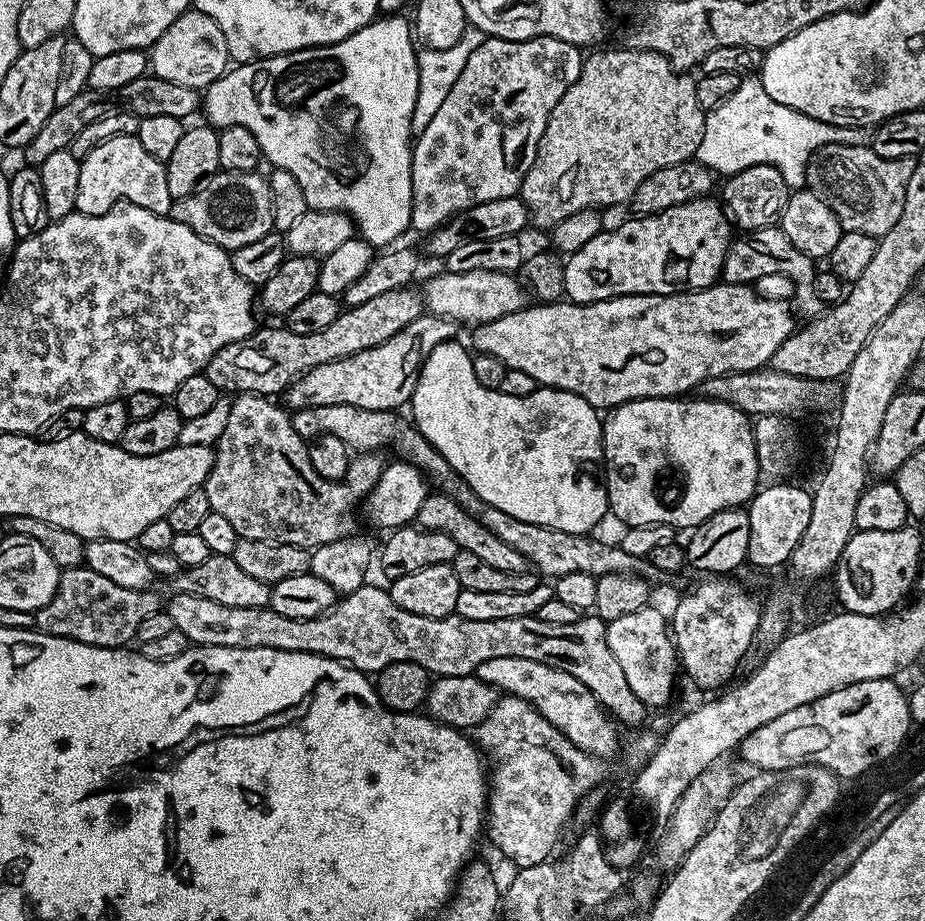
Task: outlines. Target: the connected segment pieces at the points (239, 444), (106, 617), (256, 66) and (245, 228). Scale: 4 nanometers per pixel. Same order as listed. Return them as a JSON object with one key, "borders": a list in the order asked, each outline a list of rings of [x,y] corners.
{"borders":[[[[255,392],[239,393],[232,400],[226,430],[214,445],[214,466],[203,486],[213,512],[222,514],[241,540],[277,540],[311,550],[353,535],[358,509],[379,482],[385,457],[362,452],[349,459],[343,480],[322,478],[310,466],[308,444],[292,428],[289,413],[272,403],[276,402]]],[[[87,566],[66,568],[61,571],[54,598],[36,611],[36,628],[51,636],[70,638],[90,646],[122,648],[136,640],[138,625],[161,608],[162,600],[160,604],[156,590],[130,590],[126,586],[117,586],[110,578],[94,574]]],[[[400,14],[377,18],[347,36],[345,40],[339,40],[336,44],[326,44],[322,48],[303,48],[281,56],[268,56],[264,60],[251,60],[249,64],[239,65],[240,76],[222,75],[202,92],[202,116],[204,112],[203,119],[211,127],[219,130],[226,126],[246,126],[246,130],[250,130],[250,134],[258,138],[261,157],[267,163],[269,160],[272,168],[290,170],[290,174],[294,174],[298,186],[302,186],[302,194],[306,194],[306,202],[311,211],[342,212],[345,216],[352,217],[359,235],[376,250],[384,250],[395,245],[399,241],[396,239],[404,231],[407,233],[412,226],[412,119],[414,102],[418,102],[418,48],[414,43],[413,25],[407,19],[404,21],[404,18]]],[[[223,170],[219,172],[215,172],[213,176],[205,180],[203,184],[200,185],[198,190],[194,190],[194,194],[186,194],[180,200],[173,200],[172,202],[172,211],[170,213],[173,220],[177,220],[178,222],[182,222],[182,226],[190,226],[190,230],[194,230],[198,233],[202,238],[206,238],[210,242],[214,242],[218,246],[222,246],[223,248],[229,250],[235,250],[237,248],[241,248],[242,246],[246,246],[249,242],[258,242],[258,238],[262,238],[266,235],[267,232],[273,231],[272,227],[272,195],[270,194],[270,186],[268,185],[267,179],[263,175],[261,175],[259,171],[255,172],[225,172]]]]}

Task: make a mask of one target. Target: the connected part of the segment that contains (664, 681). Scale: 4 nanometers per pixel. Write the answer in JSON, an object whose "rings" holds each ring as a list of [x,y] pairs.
{"rings":[[[655,606],[642,610],[634,610],[634,614],[622,614],[622,618],[607,621],[606,642],[610,642],[610,650],[614,658],[622,665],[622,674],[626,674],[626,682],[630,682],[630,690],[649,709],[660,708],[668,700],[668,695],[676,688],[676,672],[678,676],[678,657],[676,645],[672,639],[669,621]]]}

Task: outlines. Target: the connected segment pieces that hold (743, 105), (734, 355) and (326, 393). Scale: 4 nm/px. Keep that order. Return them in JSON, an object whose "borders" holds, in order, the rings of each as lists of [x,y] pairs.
{"borders":[[[[744,78],[738,90],[734,90],[722,106],[705,115],[702,142],[695,159],[714,174],[721,172],[724,178],[733,176],[738,170],[746,170],[746,166],[772,164],[780,171],[789,189],[800,190],[805,187],[810,158],[819,148],[831,144],[868,146],[872,143],[872,134],[871,127],[834,126],[818,122],[818,118],[810,118],[798,110],[790,110],[790,106],[782,106],[782,102],[774,102],[774,98],[766,94],[759,78]]],[[[717,283],[710,288],[698,288],[685,291],[683,294],[674,296],[615,296],[609,300],[599,300],[593,304],[574,304],[571,302],[557,302],[555,304],[533,303],[525,307],[523,312],[506,314],[502,318],[494,318],[490,322],[477,327],[476,352],[492,352],[494,358],[502,358],[509,368],[524,368],[526,374],[536,379],[537,385],[555,386],[567,392],[579,392],[582,398],[590,402],[590,406],[597,410],[611,410],[626,400],[658,400],[662,394],[688,394],[694,386],[706,382],[708,376],[721,376],[730,374],[733,370],[751,370],[763,368],[766,362],[771,361],[773,352],[778,350],[782,342],[790,335],[793,327],[793,313],[787,303],[771,301],[756,295],[756,289],[752,286],[738,284]]],[[[431,314],[419,316],[406,330],[394,334],[394,338],[386,338],[382,346],[370,346],[370,350],[314,366],[314,370],[302,374],[286,390],[287,407],[295,410],[310,406],[362,406],[362,410],[379,412],[400,410],[411,401],[418,374],[430,350],[453,339],[456,331],[457,325],[446,318]]]]}

